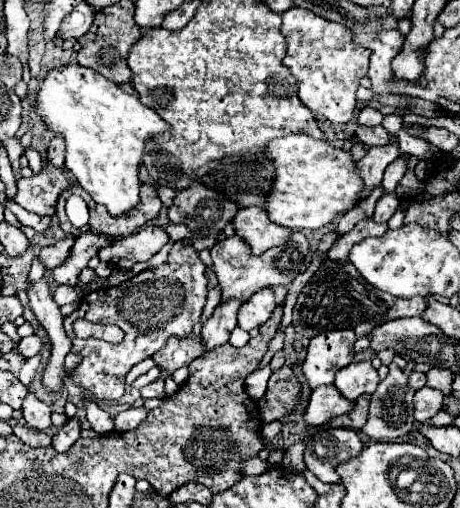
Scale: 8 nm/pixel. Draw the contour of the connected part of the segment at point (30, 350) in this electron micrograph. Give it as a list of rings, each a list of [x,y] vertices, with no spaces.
[[[36,335],[24,337],[24,339],[20,341],[20,345],[18,345],[18,351],[20,351],[20,355],[24,355],[24,357],[34,357],[34,355],[40,353],[40,349],[42,349],[42,339],[36,337]]]

